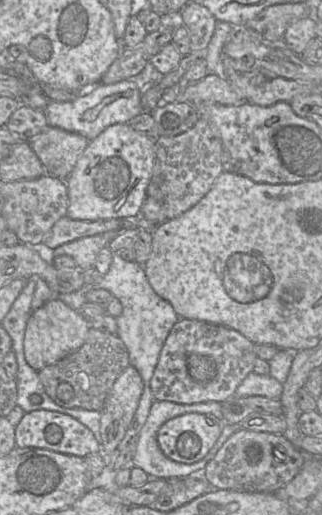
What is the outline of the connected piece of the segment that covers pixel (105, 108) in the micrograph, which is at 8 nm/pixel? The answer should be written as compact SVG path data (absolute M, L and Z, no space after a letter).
M123 80L113 84L98 84L72 101L49 102L44 94L38 90L38 83L31 85L28 96L19 100L22 104L45 111L48 125L69 132L77 133L92 141L106 128L113 124L128 123L132 118L141 114L142 90L133 80Z

